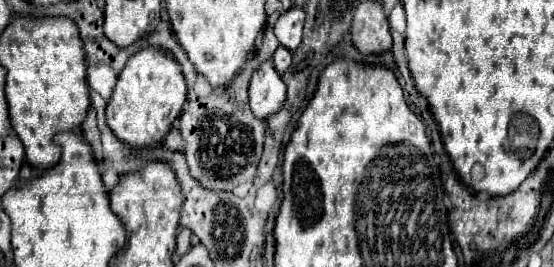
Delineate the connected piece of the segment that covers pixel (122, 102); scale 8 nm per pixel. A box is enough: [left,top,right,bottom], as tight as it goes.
[106,48,186,146]

